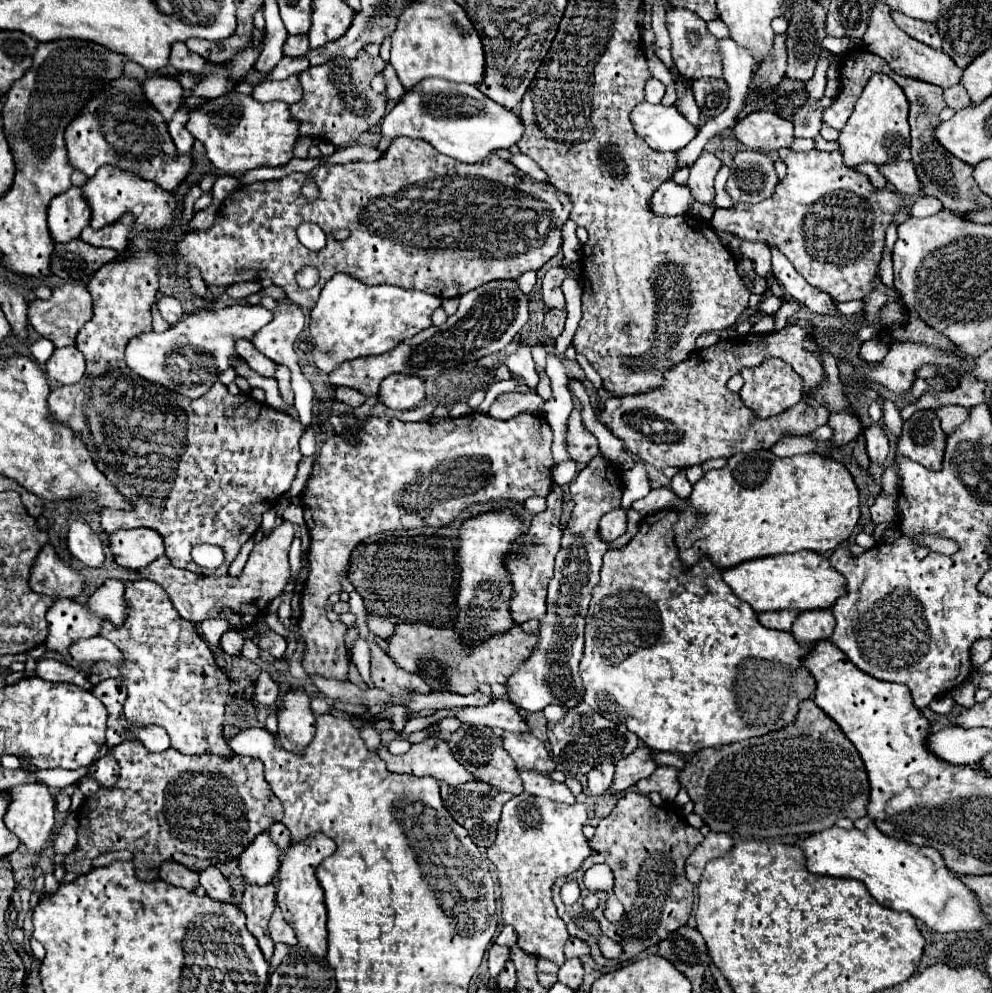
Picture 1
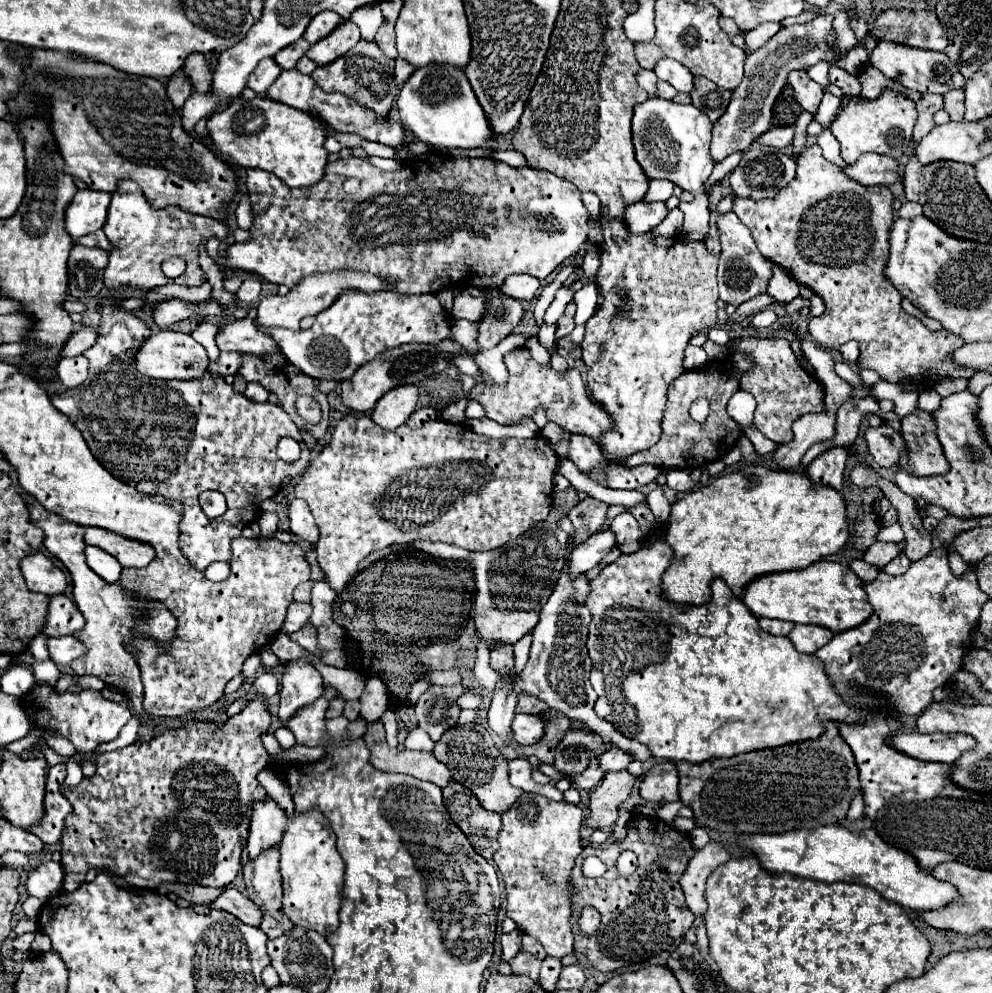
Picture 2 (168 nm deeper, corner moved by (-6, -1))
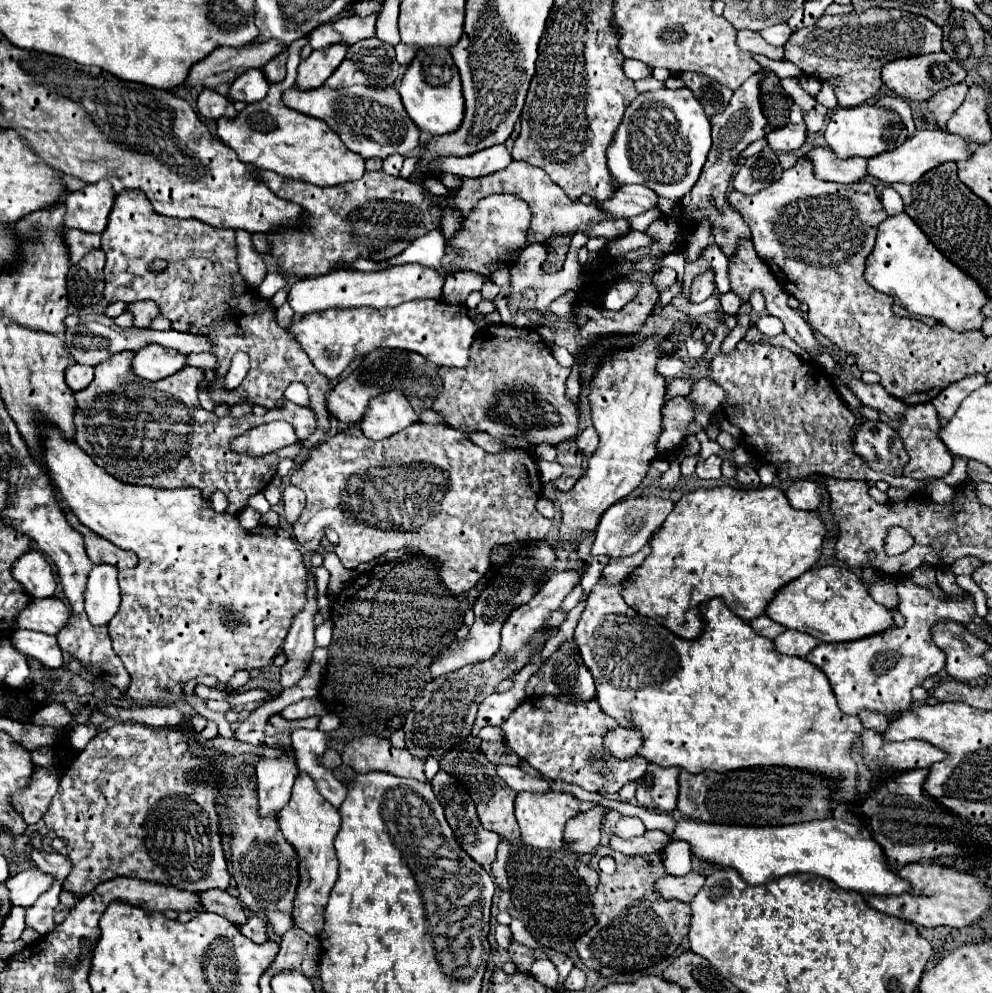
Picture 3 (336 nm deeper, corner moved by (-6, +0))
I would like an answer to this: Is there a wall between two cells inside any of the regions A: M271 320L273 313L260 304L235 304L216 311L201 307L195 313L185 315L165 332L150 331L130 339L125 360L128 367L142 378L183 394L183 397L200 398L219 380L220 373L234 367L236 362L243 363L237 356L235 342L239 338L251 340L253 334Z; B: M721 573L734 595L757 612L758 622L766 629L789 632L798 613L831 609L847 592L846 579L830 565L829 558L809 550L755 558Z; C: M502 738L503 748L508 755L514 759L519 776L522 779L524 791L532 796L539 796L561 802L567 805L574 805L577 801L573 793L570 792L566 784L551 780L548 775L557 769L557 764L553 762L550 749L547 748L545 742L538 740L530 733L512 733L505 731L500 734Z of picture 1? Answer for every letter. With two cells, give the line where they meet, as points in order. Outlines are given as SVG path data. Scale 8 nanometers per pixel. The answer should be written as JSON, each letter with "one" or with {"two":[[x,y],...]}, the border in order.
{"A":"one","B":{"two":[[798,612],[793,609],[781,609],[761,611],[757,614]]},"C":{"two":[[518,769],[535,769],[547,775]]}}

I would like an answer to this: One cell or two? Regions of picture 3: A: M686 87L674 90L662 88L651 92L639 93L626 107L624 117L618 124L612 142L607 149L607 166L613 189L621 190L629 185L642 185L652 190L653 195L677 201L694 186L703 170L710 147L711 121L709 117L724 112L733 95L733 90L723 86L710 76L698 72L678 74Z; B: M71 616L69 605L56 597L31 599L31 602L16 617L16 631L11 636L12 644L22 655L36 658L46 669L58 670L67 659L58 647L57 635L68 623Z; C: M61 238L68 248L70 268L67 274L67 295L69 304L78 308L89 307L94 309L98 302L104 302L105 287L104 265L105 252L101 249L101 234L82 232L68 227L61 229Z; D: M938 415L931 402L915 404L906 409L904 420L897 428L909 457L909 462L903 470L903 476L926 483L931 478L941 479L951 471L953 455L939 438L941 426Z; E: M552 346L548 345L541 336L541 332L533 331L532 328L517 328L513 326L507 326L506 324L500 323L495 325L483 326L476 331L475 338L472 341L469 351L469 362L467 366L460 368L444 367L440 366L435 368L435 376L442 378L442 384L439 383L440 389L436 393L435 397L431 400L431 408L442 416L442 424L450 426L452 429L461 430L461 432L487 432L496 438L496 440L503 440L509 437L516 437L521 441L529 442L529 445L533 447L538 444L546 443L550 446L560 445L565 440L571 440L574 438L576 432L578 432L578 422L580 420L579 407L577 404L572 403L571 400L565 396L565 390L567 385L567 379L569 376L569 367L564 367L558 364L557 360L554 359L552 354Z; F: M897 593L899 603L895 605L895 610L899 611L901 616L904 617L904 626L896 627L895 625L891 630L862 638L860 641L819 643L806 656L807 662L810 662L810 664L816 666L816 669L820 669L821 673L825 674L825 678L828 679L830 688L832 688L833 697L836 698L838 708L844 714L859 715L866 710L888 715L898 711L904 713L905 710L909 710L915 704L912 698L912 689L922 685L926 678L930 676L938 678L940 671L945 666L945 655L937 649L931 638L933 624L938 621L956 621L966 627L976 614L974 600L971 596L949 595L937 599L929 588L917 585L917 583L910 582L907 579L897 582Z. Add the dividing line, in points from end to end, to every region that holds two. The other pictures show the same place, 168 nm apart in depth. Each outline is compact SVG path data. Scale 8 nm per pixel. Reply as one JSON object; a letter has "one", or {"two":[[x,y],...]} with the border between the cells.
{"A":{"two":[[686,87],[692,92],[703,107],[703,111],[709,116]]},"B":{"two":[[16,629],[27,628],[56,635]]},"C":{"two":[[100,248],[91,249],[75,264],[70,265]]},"D":"one","E":"one","F":"one"}

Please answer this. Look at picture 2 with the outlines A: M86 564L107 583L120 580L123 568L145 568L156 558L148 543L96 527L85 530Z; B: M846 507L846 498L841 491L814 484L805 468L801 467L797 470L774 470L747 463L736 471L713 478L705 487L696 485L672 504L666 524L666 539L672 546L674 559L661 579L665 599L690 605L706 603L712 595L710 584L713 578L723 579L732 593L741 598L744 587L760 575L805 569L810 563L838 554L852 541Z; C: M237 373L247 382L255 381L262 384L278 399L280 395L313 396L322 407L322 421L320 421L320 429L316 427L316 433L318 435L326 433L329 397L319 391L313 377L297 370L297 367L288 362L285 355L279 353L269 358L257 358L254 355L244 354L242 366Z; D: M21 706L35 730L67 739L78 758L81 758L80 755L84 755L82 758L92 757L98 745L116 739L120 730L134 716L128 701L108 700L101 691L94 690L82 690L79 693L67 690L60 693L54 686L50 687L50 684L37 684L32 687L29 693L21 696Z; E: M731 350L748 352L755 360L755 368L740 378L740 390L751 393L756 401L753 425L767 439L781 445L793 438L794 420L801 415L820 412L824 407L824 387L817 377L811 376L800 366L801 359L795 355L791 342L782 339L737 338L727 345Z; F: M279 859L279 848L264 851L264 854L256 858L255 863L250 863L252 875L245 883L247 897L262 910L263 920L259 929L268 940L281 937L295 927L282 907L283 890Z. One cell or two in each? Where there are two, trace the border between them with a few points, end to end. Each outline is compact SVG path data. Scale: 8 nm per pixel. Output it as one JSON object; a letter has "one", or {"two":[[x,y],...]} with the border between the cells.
{"A":{"two":[[87,544],[102,548],[111,554],[123,567]]},"B":"one","C":"one","D":"one","E":"one","F":"one"}

